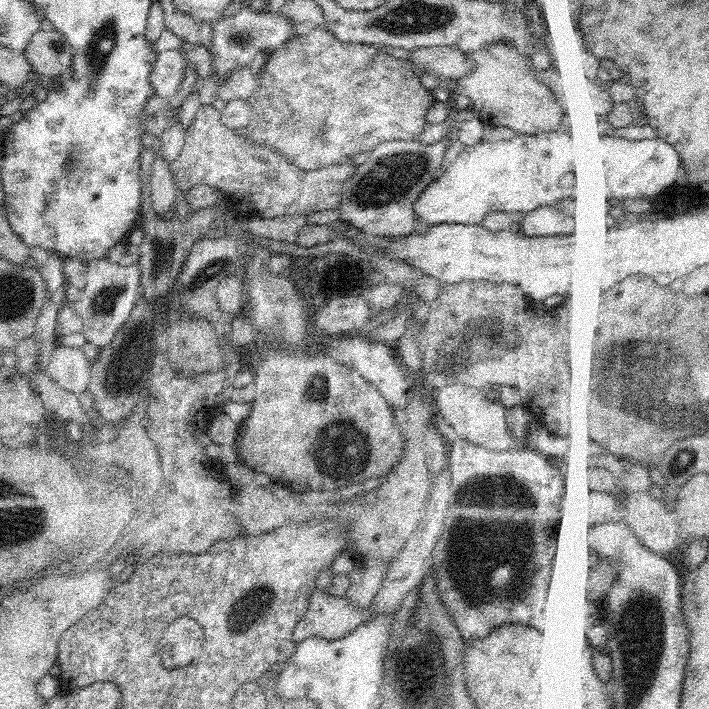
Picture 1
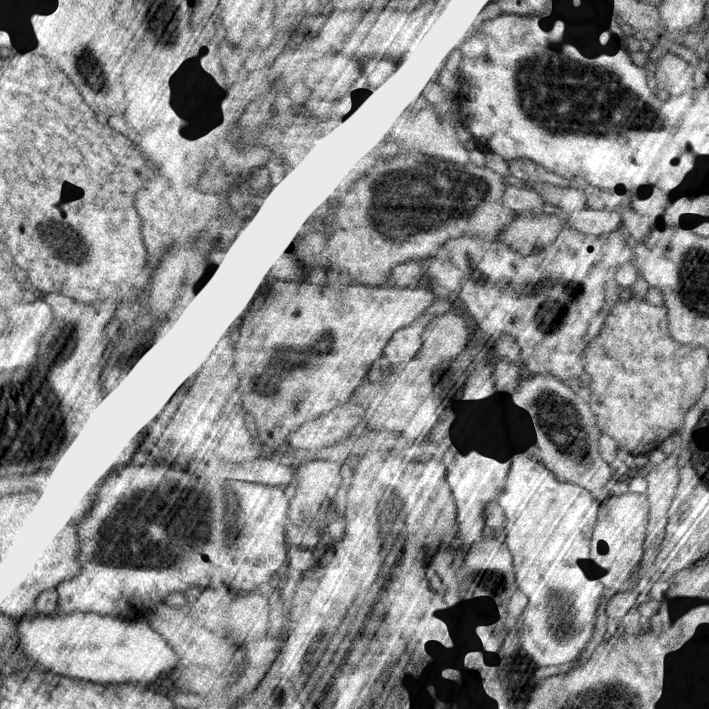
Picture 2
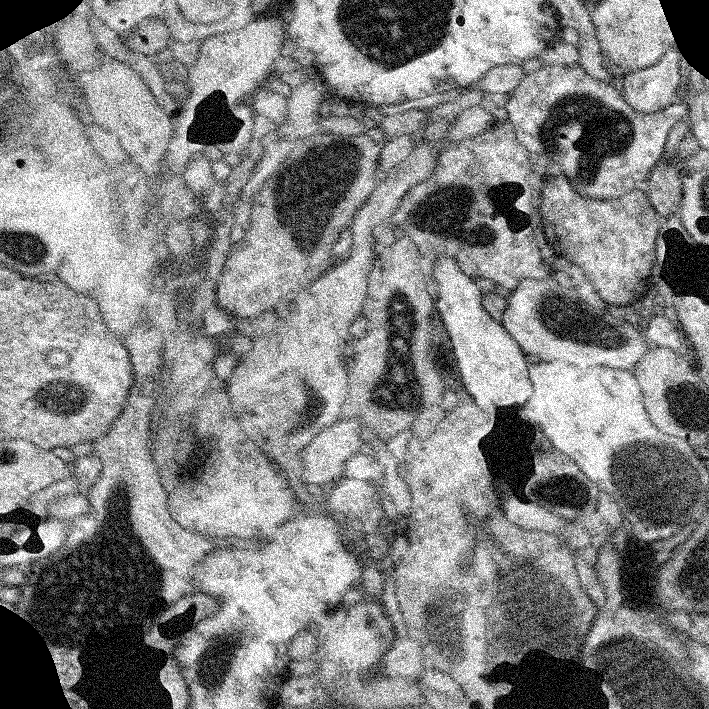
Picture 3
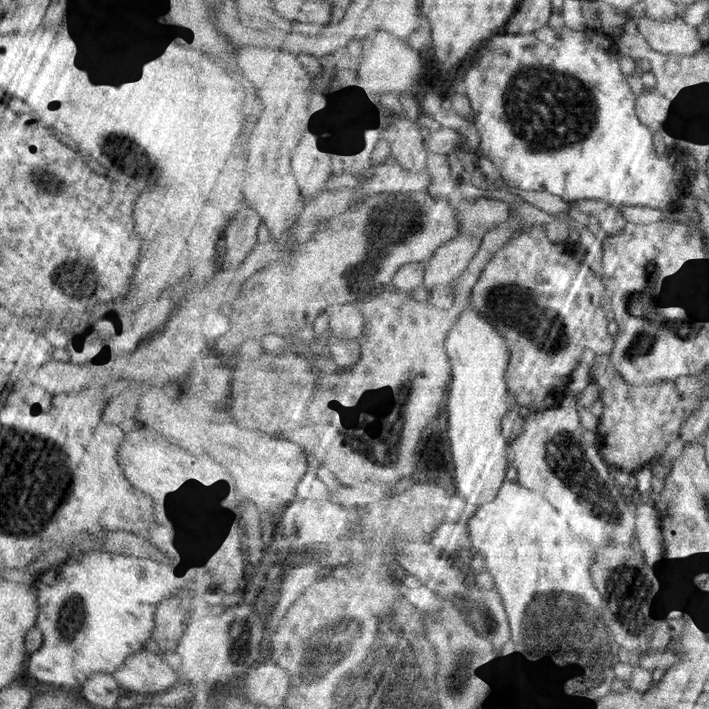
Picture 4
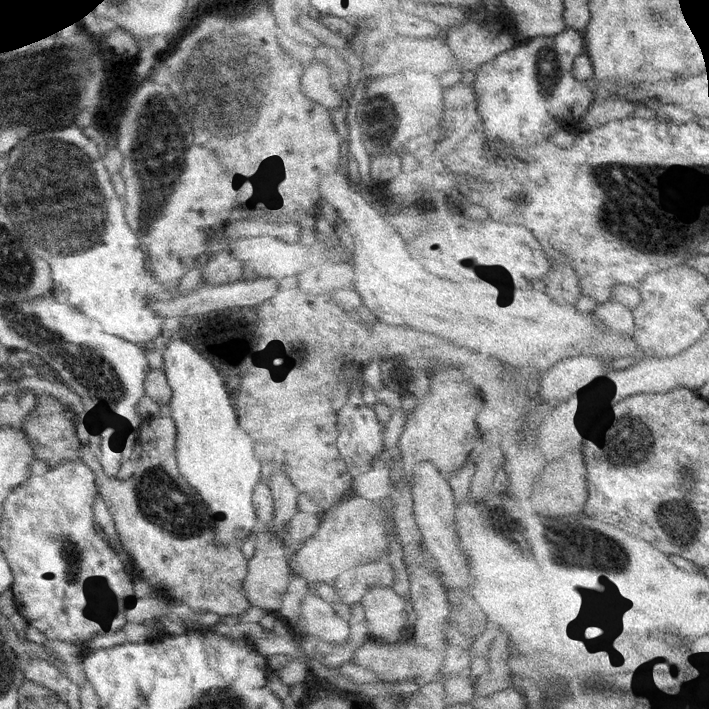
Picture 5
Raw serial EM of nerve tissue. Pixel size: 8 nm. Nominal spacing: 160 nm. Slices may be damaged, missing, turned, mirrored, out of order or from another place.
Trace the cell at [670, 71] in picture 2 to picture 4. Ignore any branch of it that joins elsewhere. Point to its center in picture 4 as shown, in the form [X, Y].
[653, 109]

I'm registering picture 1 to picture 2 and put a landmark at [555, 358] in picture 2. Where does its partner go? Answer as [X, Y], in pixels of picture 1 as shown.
[327, 176]

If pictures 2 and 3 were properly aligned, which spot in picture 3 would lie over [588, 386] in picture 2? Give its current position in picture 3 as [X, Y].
[548, 266]

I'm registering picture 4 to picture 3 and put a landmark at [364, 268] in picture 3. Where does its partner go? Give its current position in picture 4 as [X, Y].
[403, 316]

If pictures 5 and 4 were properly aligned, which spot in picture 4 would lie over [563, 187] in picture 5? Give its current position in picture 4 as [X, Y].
[78, 528]

